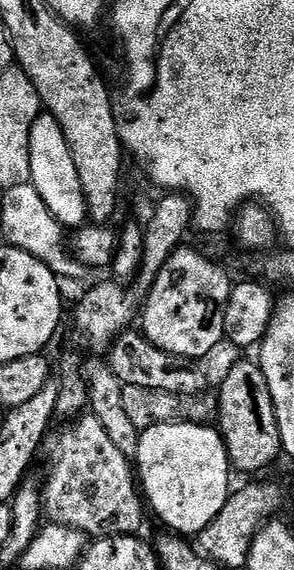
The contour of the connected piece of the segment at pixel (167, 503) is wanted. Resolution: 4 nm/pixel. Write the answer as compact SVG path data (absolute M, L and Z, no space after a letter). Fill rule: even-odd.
M160 423L141 432L139 453L135 460L135 475L143 492L148 510L157 514L162 528L182 537L197 537L223 509L231 494L229 475L231 464L225 445L221 442L221 432L216 426L199 423Z

